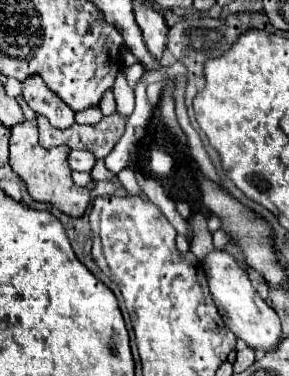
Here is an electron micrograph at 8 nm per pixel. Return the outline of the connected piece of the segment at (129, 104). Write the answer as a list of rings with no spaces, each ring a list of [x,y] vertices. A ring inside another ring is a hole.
[[[125,69],[117,75],[113,93],[115,93],[115,101],[117,101],[117,111],[121,111],[123,117],[125,115],[129,117],[133,113],[133,107],[135,107],[135,97],[133,97],[133,89],[125,81]]]

